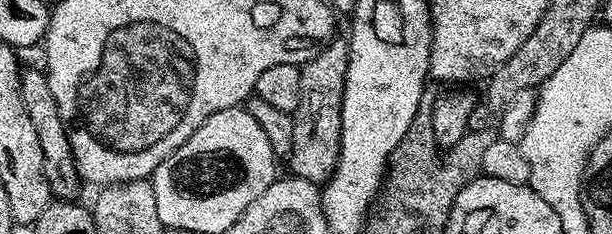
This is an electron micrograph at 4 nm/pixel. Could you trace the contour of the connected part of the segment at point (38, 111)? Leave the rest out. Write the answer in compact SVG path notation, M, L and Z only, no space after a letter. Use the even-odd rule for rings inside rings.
M25 66L21 70L22 105L26 105L26 113L30 113L30 125L34 125L34 133L38 133L38 145L42 145L42 161L49 192L56 199L72 201L77 198L76 190L82 187L82 180L76 171L74 153L70 149L68 134L64 129L62 117L58 113L58 103L54 101L54 93L50 93L50 81L47 74L39 66L37 67Z

